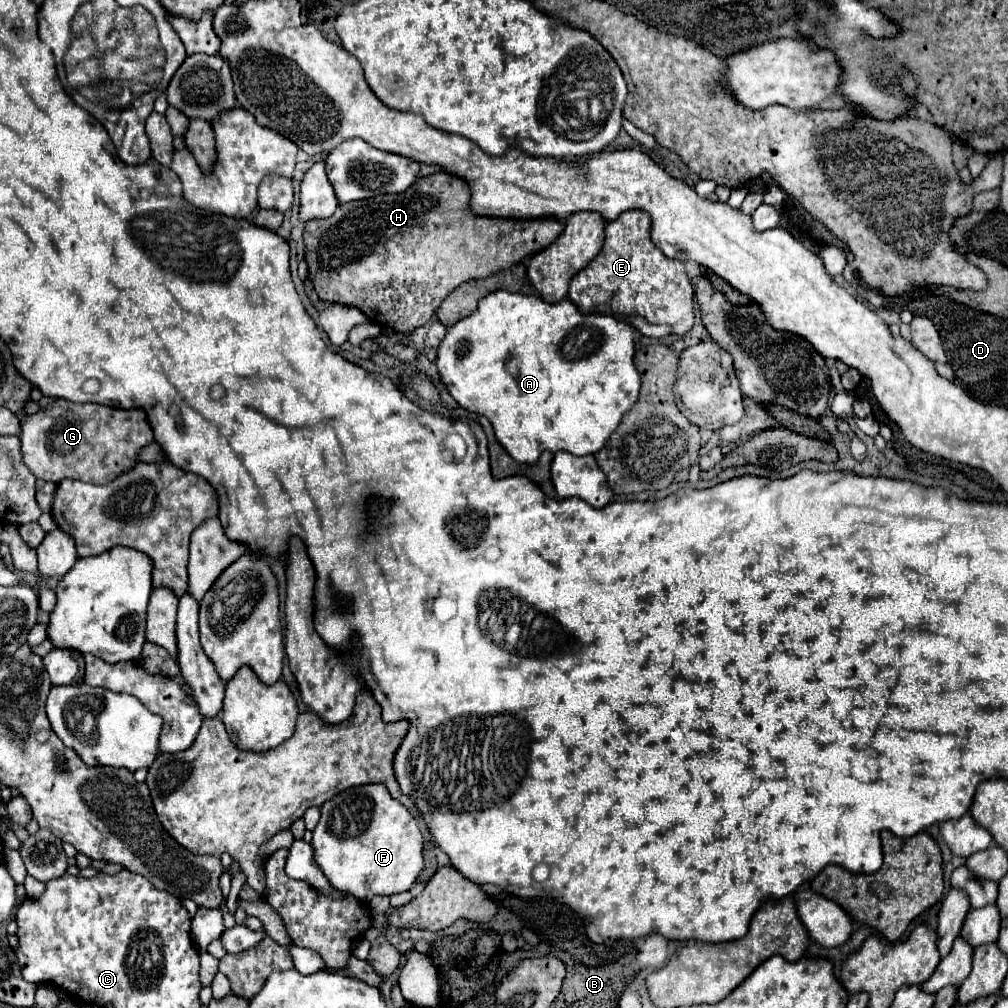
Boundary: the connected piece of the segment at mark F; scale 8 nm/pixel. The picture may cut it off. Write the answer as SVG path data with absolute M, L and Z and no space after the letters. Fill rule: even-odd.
M362 784L348 788L336 794L332 800L324 802L320 806L320 814L322 816L312 832L310 842L312 858L334 888L352 894L360 902L370 902L372 896L376 894L392 896L410 890L416 876L424 868L422 860L424 838L418 828L418 820L408 812L406 806L394 800L382 784Z

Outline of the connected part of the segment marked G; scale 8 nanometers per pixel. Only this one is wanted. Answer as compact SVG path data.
M54 400L48 408L26 416L20 422L20 440L22 440L22 456L24 464L34 472L36 478L48 480L58 484L64 478L74 478L90 484L106 484L114 480L124 470L132 468L136 464L136 454L150 444L152 428L146 420L144 410L132 408L132 410L114 410L100 404L74 404L68 400Z

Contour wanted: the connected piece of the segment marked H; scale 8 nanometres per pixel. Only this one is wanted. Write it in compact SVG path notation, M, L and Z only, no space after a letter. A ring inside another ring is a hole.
M436 172L418 178L406 192L348 202L338 206L326 220L310 220L304 230L304 260L316 294L330 298L330 302L358 308L374 324L390 326L398 334L412 334L434 316L442 300L462 282L486 278L514 266L518 260L550 246L564 230L564 224L554 218L504 220L474 216L468 200L470 188L464 180Z

